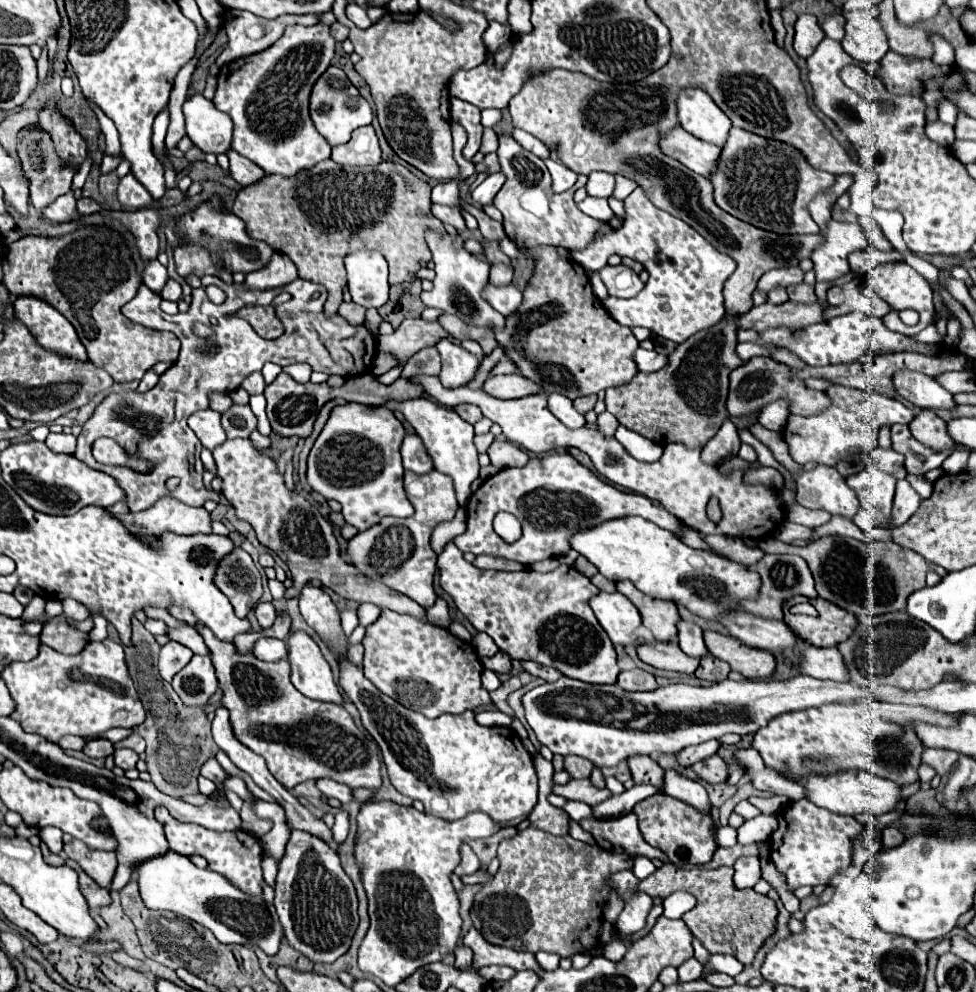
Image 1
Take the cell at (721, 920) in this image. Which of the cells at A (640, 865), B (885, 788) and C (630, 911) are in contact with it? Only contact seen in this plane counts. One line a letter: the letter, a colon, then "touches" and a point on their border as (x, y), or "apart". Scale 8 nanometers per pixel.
A: touches (649, 875)
B: apart
C: touches (647, 894)

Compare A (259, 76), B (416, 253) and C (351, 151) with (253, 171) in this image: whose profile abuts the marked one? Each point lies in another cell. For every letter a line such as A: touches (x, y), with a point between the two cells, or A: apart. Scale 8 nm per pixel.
A: touches (250, 160)
B: touches (254, 181)
C: apart

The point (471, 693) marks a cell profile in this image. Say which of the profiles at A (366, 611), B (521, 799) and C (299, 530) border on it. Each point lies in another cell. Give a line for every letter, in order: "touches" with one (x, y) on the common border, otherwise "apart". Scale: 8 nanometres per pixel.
A: touches (375, 619)
B: touches (407, 707)
C: touches (405, 613)

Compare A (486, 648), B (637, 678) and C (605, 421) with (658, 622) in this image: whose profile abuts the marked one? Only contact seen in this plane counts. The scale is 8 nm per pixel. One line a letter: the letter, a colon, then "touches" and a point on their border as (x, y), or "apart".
A: apart
B: apart
C: apart

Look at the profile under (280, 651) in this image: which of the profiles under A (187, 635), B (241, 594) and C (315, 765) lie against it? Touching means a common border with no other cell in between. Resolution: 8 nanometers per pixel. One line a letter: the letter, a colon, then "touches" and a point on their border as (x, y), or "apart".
A: apart
B: apart
C: touches (267, 661)

